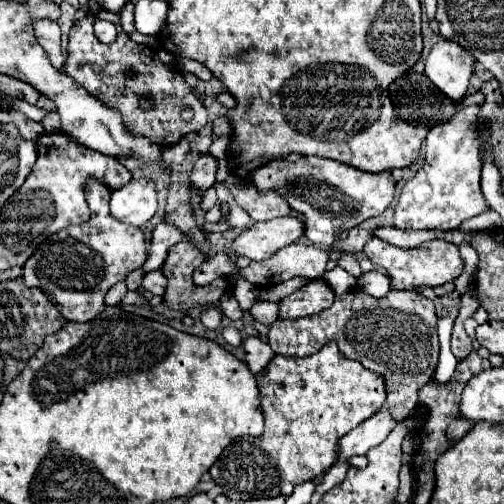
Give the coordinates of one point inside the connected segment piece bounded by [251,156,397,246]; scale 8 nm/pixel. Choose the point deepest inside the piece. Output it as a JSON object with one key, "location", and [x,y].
{"location":[332,197]}

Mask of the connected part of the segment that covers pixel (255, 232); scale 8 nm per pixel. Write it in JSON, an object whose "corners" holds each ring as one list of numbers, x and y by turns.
{"corners":[[295,216,255,222,237,236,237,240,233,242,233,250,251,260,265,260,283,246,299,242,303,234,303,222]]}

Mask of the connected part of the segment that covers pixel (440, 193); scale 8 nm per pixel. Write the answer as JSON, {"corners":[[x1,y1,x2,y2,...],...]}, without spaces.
{"corners":[[467,106,461,112,457,112,447,124,439,124,429,130,425,164,411,180,407,180,397,200,395,228,455,230,465,218,489,210,479,188,481,158,477,140,477,120,479,120,479,106]]}

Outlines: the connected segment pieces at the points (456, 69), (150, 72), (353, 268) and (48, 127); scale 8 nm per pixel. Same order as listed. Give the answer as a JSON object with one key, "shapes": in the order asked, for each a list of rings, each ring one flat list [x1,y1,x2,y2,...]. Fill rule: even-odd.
{"shapes":[[[441,38,425,60,425,74,451,100,461,100,473,74,473,56,459,44]],[[85,16,79,22,73,24,69,32,69,44,67,44,67,62,65,72,79,82,89,94,97,96,107,106,113,106,123,112,123,120,129,128,135,130,135,134,151,138,151,142,159,146,173,146,177,144,187,132,201,130,207,124,207,110,201,102,199,90,191,88,187,78,173,70,171,66,165,66,159,58,159,54,151,46,137,44,129,38,127,32,123,32,121,26,117,26,117,42,103,44,93,34,93,16],[127,68,137,70,135,80,127,78,123,72],[139,96,155,96,159,98,159,116,145,116,143,110,139,110,137,102],[185,106,191,106,195,110,195,116,185,122,181,118,181,110]],[[339,252,339,254,341,254,341,256,339,256,337,264,339,264,341,268,345,268,349,274,353,274,355,278,359,278,359,276,361,276,361,268,359,268,357,254,355,254,355,252]],[[49,112,49,114,45,114,45,118,41,120,41,126,45,128,45,132,57,132,57,130,61,128,59,114,57,114,57,112]]]}

